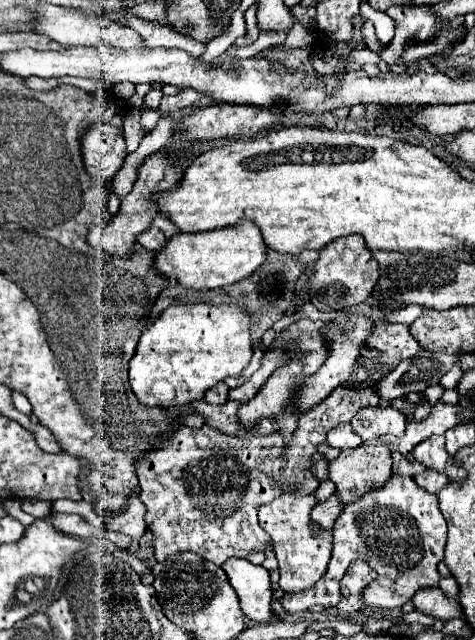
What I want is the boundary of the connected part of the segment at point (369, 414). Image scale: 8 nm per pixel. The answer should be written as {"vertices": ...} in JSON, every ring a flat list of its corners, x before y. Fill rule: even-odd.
{"vertices":[[366,408,360,410,354,418,352,418,352,430,362,438,362,440,372,440,376,436,384,436,384,434,402,434,402,430,406,428,406,416,396,410,396,408]]}

